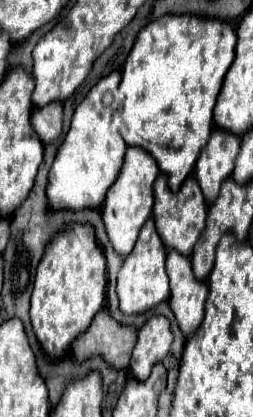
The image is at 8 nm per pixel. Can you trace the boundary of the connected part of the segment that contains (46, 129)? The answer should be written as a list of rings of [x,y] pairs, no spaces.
[[[51,101],[45,107],[35,107],[31,115],[31,125],[37,137],[47,145],[61,135],[63,127],[63,105],[59,101]]]

